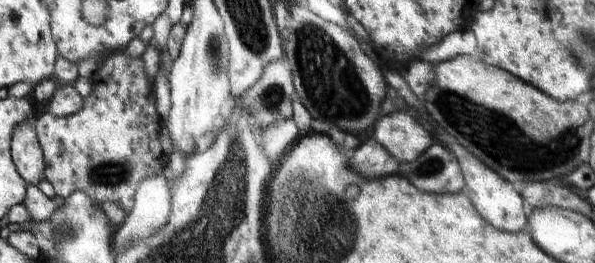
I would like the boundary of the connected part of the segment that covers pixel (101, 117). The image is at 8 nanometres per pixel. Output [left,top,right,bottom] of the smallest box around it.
[33,51,167,212]

